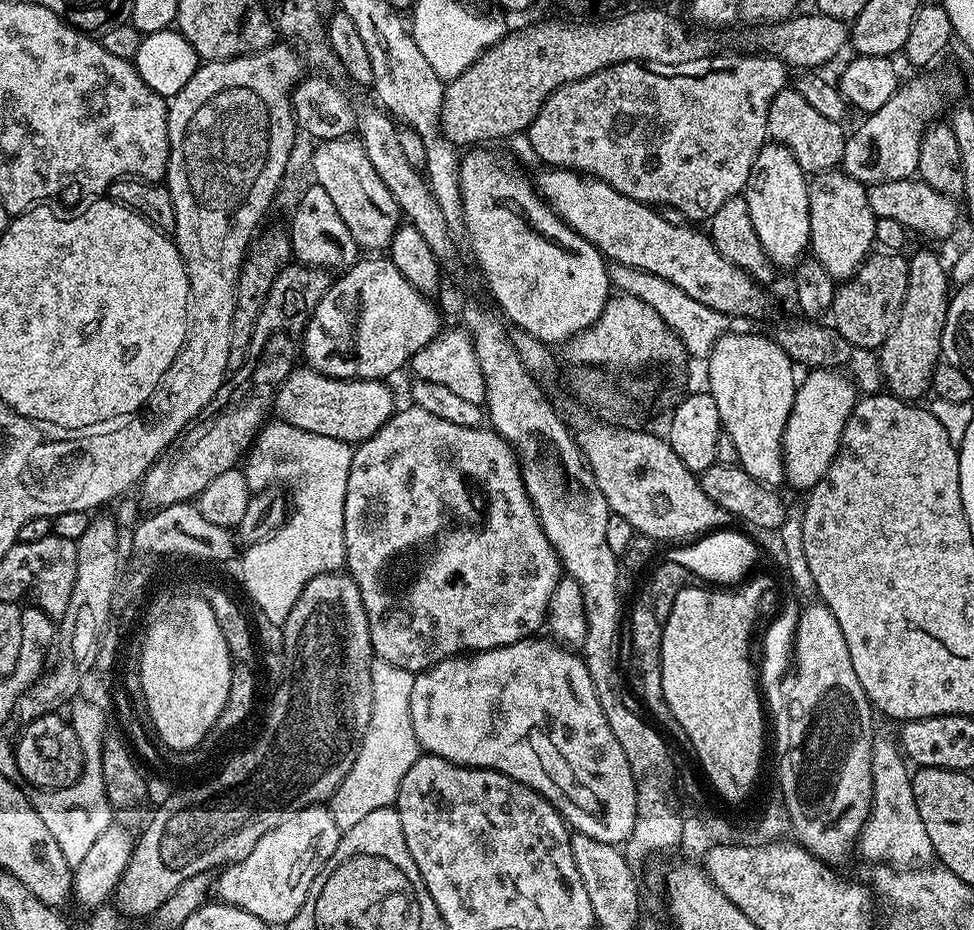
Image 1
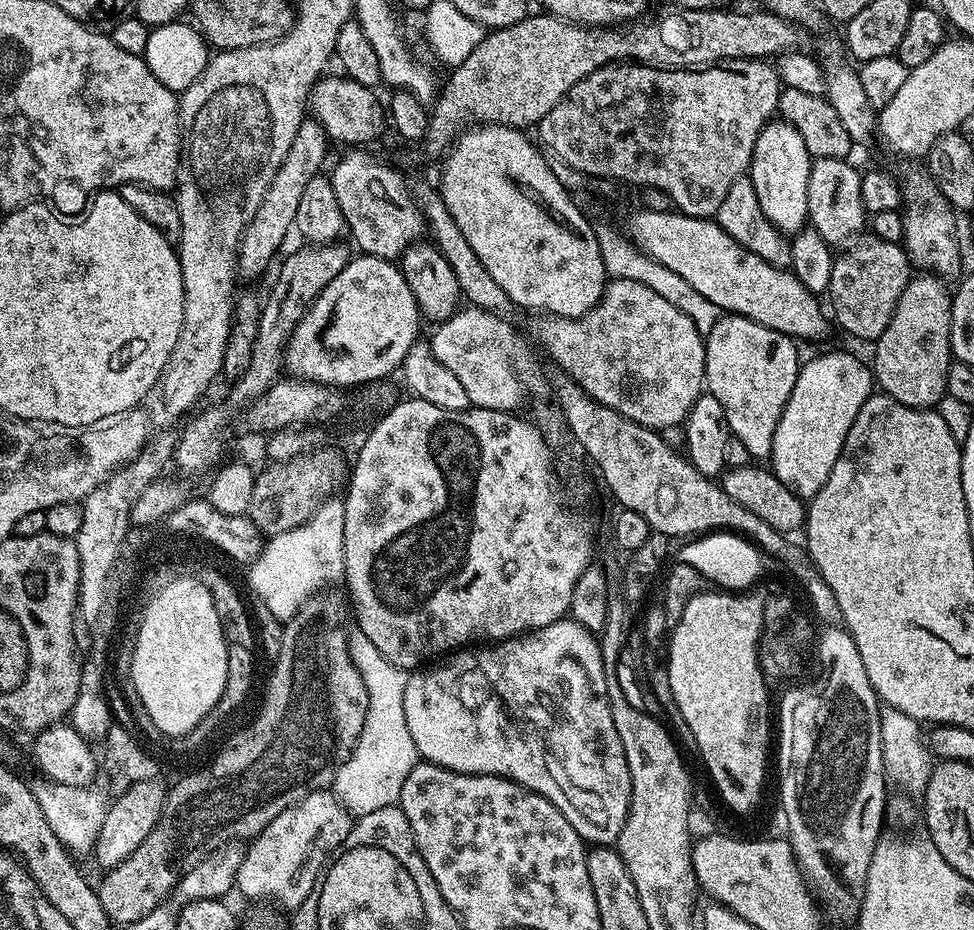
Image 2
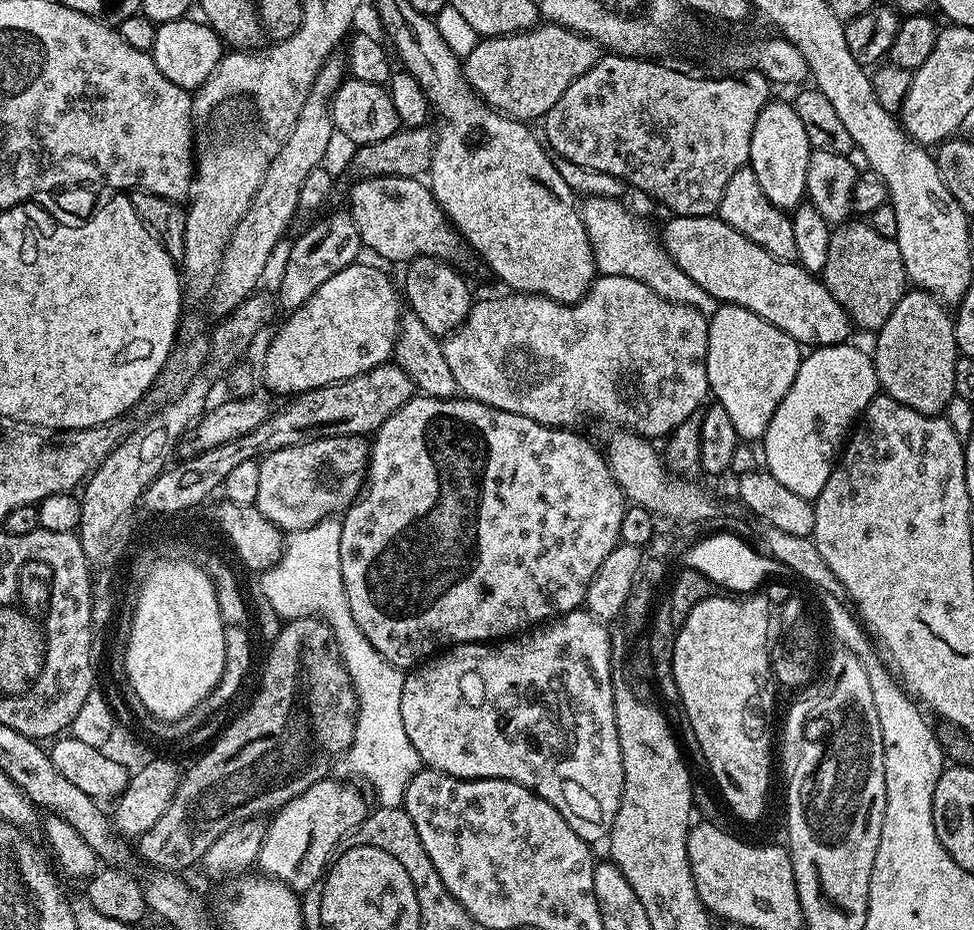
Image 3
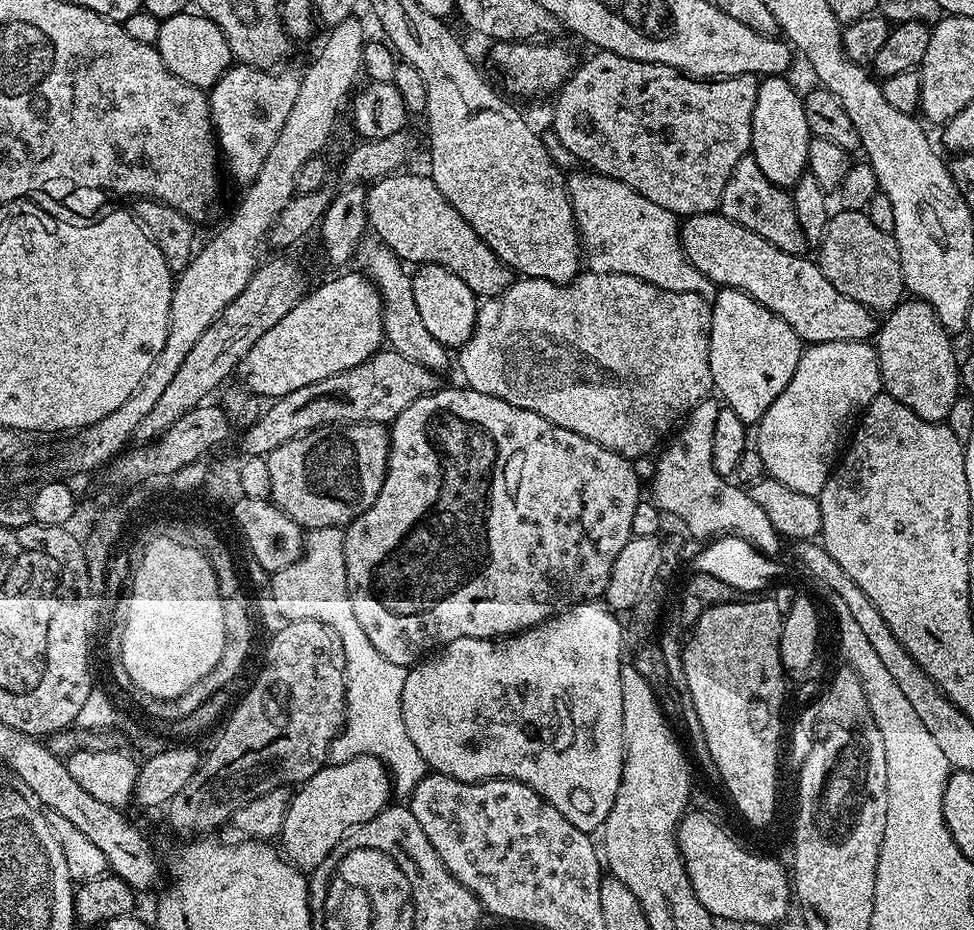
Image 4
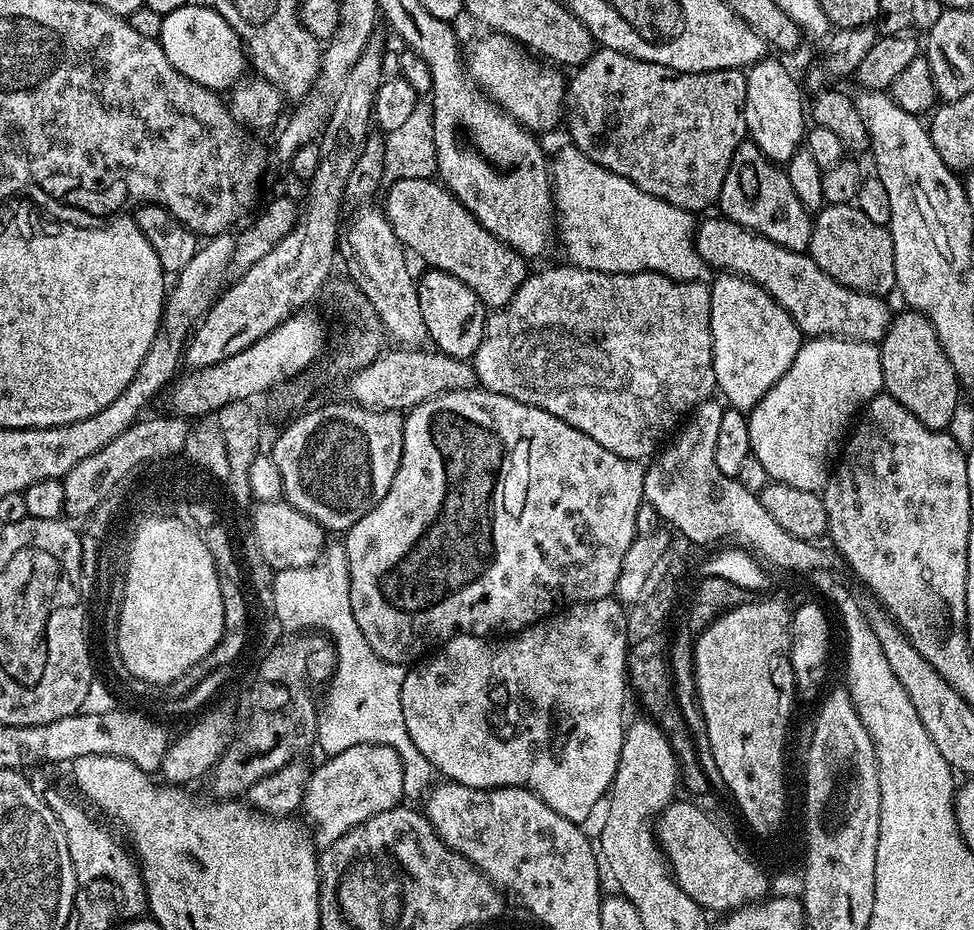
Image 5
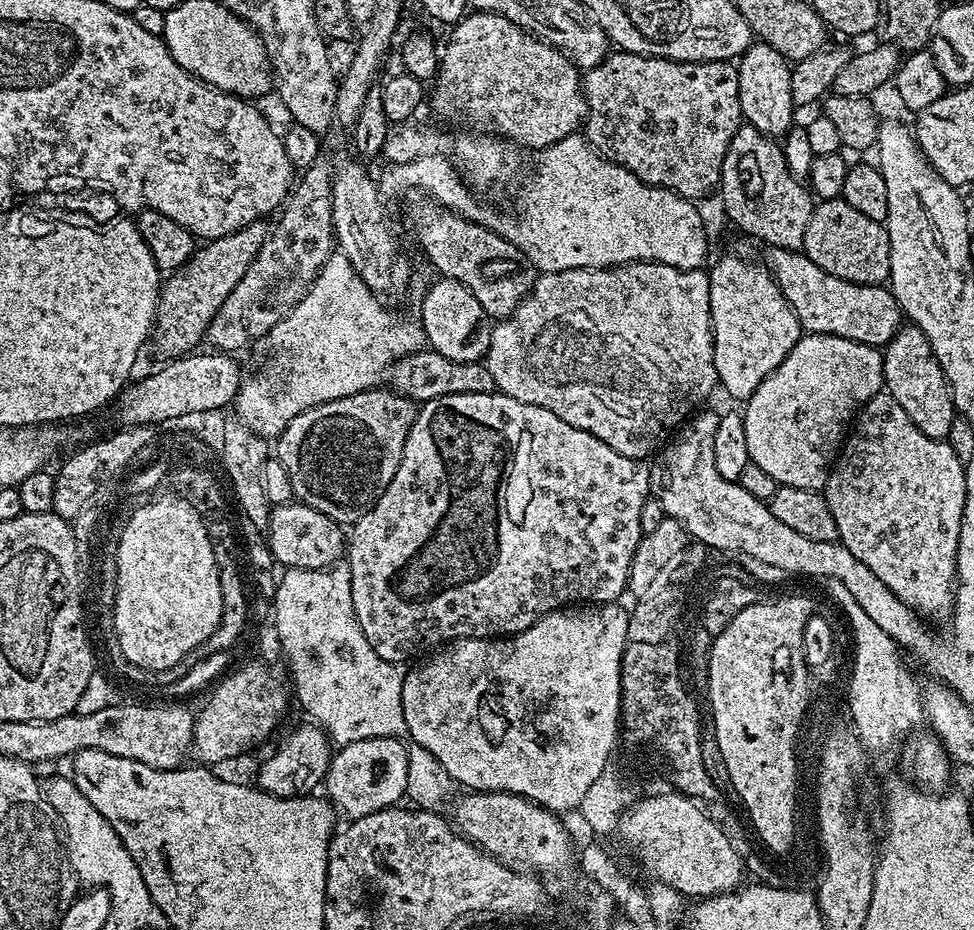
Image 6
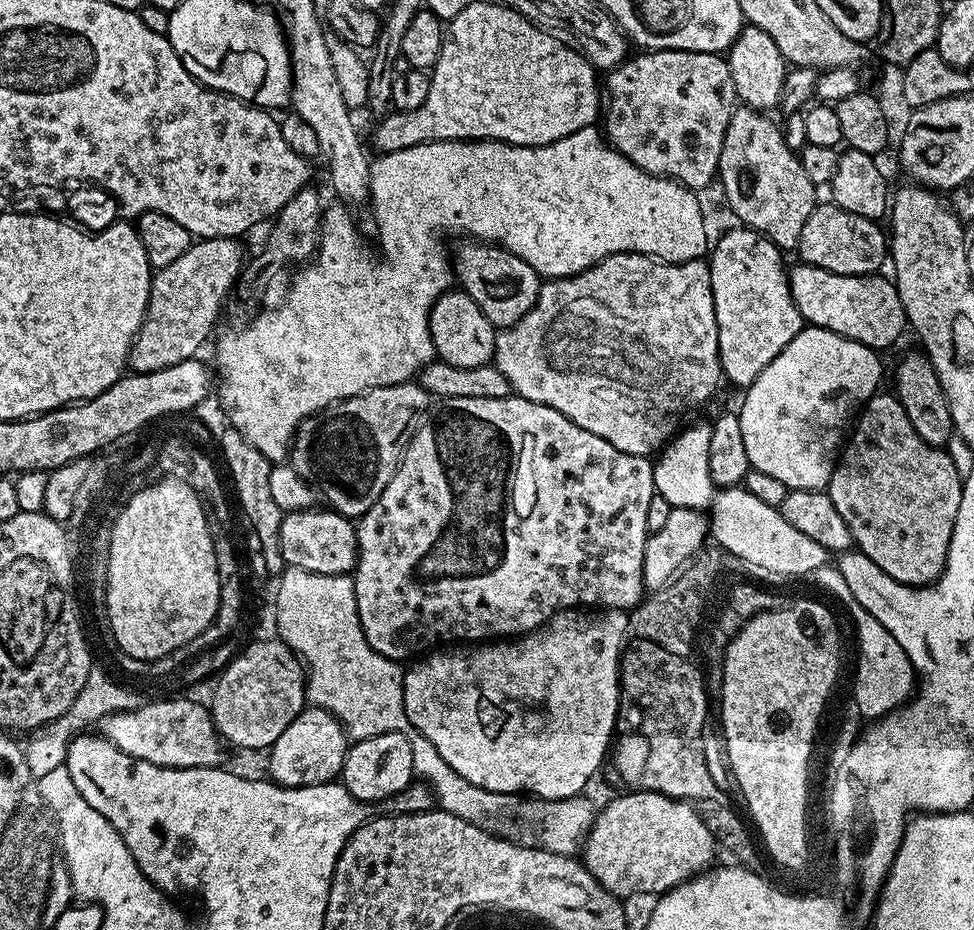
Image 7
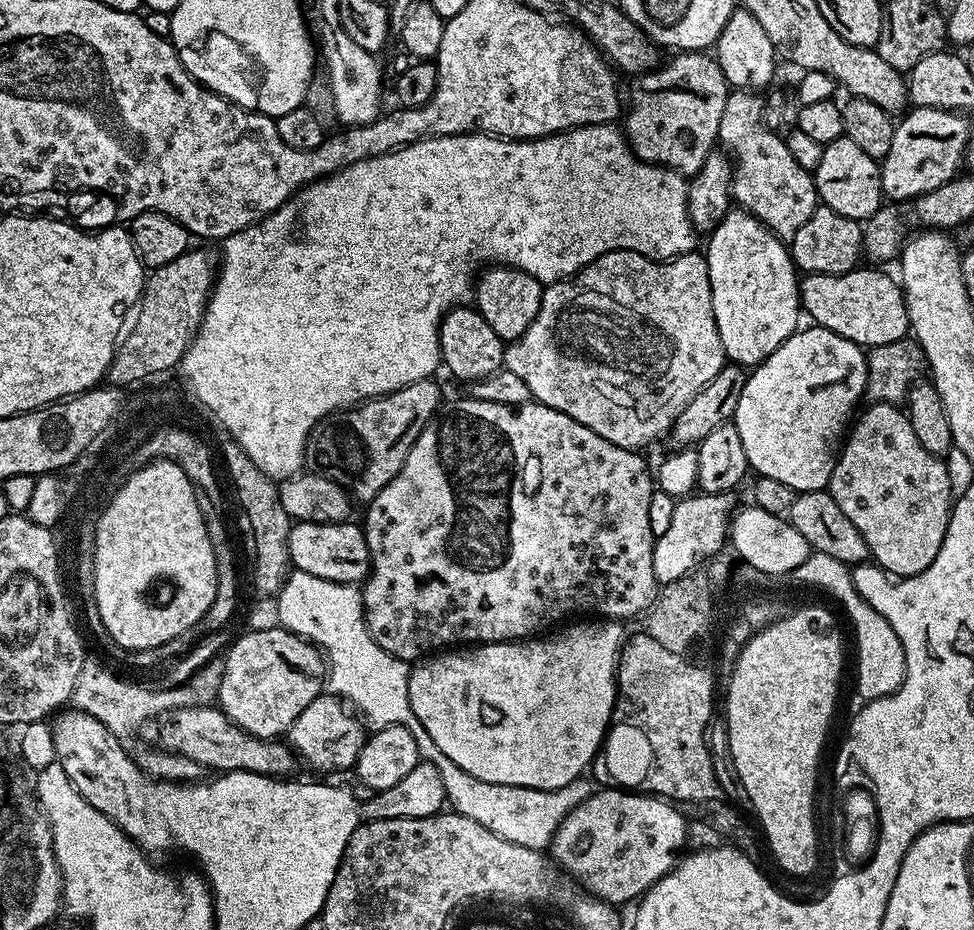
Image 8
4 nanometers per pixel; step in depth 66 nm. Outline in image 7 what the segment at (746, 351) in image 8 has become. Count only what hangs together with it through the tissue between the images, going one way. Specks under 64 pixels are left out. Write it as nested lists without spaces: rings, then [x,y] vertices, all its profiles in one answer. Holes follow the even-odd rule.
[[[735,226],[720,241],[710,248],[708,269],[710,286],[714,294],[714,310],[718,322],[718,350],[720,351],[720,370],[725,381],[737,384],[740,390],[747,389],[749,384],[778,358],[778,354],[800,332],[802,321],[800,311],[790,294],[788,272],[784,268],[781,249],[772,240],[753,228]]]

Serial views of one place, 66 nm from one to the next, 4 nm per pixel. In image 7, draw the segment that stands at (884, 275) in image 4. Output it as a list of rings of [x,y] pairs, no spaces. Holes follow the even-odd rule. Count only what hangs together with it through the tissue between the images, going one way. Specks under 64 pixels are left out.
[[[820,202],[810,218],[806,218],[806,226],[802,226],[795,251],[800,252],[799,259],[803,263],[830,270],[830,274],[870,276],[883,269],[880,267],[886,264],[890,252],[885,229],[883,232],[880,226],[877,221],[862,218],[862,214],[850,214],[850,210],[842,210],[842,206],[837,204]]]

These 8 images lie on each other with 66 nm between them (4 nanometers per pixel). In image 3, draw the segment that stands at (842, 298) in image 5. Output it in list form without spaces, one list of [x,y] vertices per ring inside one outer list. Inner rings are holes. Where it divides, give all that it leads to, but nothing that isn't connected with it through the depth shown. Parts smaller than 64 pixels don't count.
[[[673,215],[672,221],[662,228],[664,248],[674,258],[674,262],[683,272],[690,274],[706,294],[710,294],[720,304],[737,304],[778,326],[790,338],[794,338],[801,346],[823,346],[826,344],[842,344],[854,332],[852,319],[846,310],[830,294],[823,279],[817,278],[808,272],[799,262],[779,260],[762,246],[750,242],[750,238],[743,236],[734,226],[721,220],[719,215],[710,216],[678,216]]]

